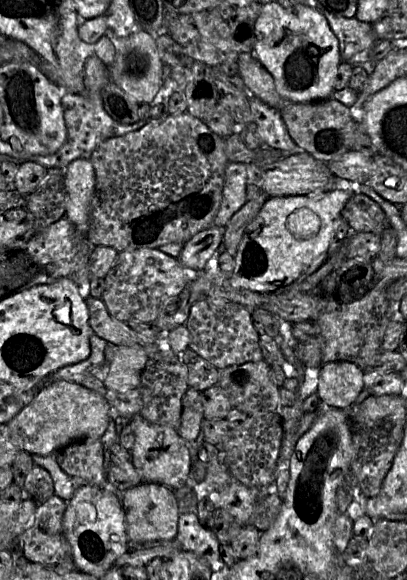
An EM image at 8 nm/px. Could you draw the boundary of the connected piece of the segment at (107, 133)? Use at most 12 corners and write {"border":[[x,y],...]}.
{"border":[[90,56],[84,90],[63,90],[67,136],[53,154],[27,161],[46,169],[90,159],[116,134],[102,90],[109,68]]}

